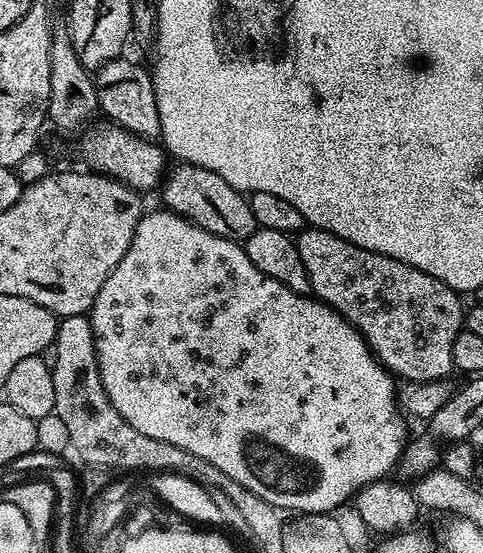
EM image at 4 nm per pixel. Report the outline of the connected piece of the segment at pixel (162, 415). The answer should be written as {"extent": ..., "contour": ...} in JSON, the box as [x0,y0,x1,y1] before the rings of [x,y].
{"extent":[88,210,408,515],"contour":[[[147,210],[143,214],[136,225],[132,245],[128,245],[128,253],[120,257],[120,265],[116,265],[108,281],[100,285],[100,293],[96,293],[96,301],[88,312],[98,354],[98,372],[116,413],[120,413],[132,429],[140,429],[144,437],[156,437],[156,441],[168,441],[168,445],[176,445],[196,457],[204,457],[204,461],[228,473],[232,481],[240,481],[244,489],[256,493],[256,497],[283,512],[307,515],[334,513],[341,503],[349,504],[369,483],[385,480],[389,476],[386,474],[397,468],[408,442],[407,420],[398,406],[395,376],[379,363],[370,346],[362,339],[362,334],[327,303],[310,295],[292,293],[288,285],[280,285],[280,281],[268,277],[268,273],[260,273],[260,269],[252,265],[241,242],[208,233],[175,211],[161,210]]]}

